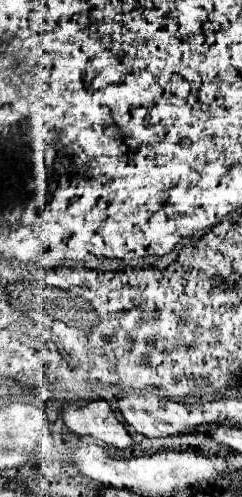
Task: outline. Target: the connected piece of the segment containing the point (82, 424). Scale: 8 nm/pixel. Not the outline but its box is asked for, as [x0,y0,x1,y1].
[61,400,131,448]

